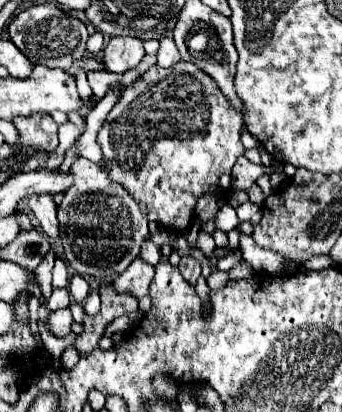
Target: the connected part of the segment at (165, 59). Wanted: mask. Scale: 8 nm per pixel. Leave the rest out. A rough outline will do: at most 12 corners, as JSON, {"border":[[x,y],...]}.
{"border":[[173,39],[159,43],[159,65],[171,67],[181,61]]}

